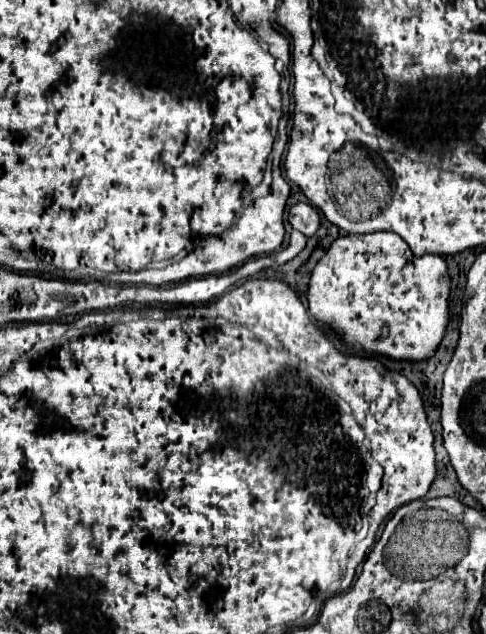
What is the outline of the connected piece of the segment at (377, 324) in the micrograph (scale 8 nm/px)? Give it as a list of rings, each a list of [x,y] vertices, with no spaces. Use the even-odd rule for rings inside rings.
[[[393,232],[347,234],[337,238],[329,246],[325,256],[317,262],[309,282],[307,298],[311,316],[321,324],[329,322],[339,332],[345,344],[357,344],[363,350],[379,352],[393,360],[427,360],[435,354],[449,322],[447,264],[441,256],[411,254],[401,236]],[[385,326],[389,328],[387,334],[383,334]]]

